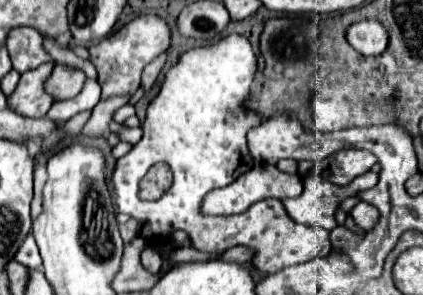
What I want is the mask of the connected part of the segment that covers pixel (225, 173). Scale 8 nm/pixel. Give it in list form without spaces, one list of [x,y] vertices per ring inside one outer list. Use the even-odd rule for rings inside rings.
[[[230,34],[216,44],[200,46],[200,48],[192,48],[192,50],[184,52],[180,56],[180,60],[166,72],[158,96],[150,102],[150,106],[146,110],[146,120],[142,122],[142,130],[144,130],[142,140],[126,156],[118,158],[116,170],[112,174],[112,182],[114,182],[114,190],[116,190],[118,210],[130,214],[132,218],[136,218],[142,224],[140,234],[146,240],[150,240],[150,242],[168,240],[168,236],[172,232],[184,230],[184,232],[188,232],[190,240],[194,242],[192,244],[194,250],[200,250],[206,254],[222,254],[228,248],[246,246],[254,252],[250,262],[256,266],[256,270],[260,270],[264,274],[272,274],[286,266],[294,266],[294,264],[314,260],[318,256],[326,256],[332,250],[330,238],[328,238],[330,232],[322,230],[318,226],[302,226],[302,224],[290,220],[286,210],[282,208],[282,202],[276,198],[254,202],[246,212],[232,214],[232,216],[202,216],[198,210],[202,198],[210,190],[232,184],[242,172],[248,172],[254,166],[254,160],[246,146],[246,132],[250,128],[258,126],[260,118],[244,106],[244,98],[250,94],[256,66],[258,66],[258,62],[256,62],[254,50],[252,50],[248,38],[244,38],[240,34]],[[156,162],[170,164],[170,168],[174,172],[174,184],[160,200],[144,202],[138,198],[138,184],[144,178],[144,174],[148,172],[148,168],[154,166]]]

